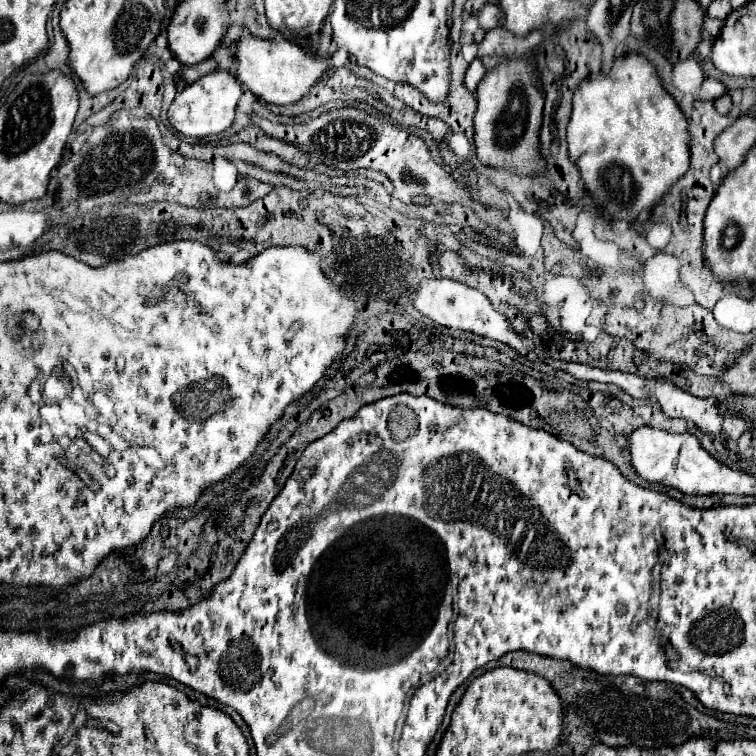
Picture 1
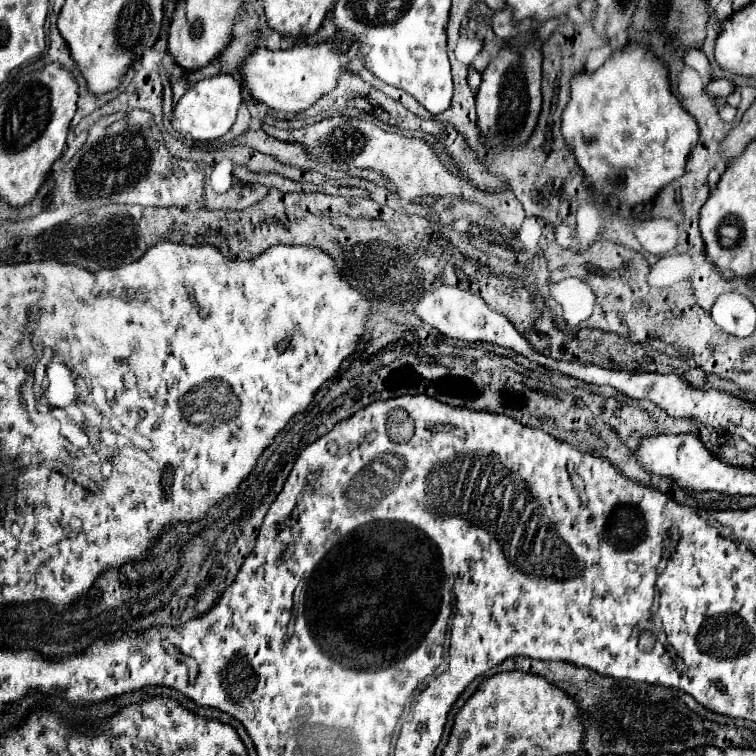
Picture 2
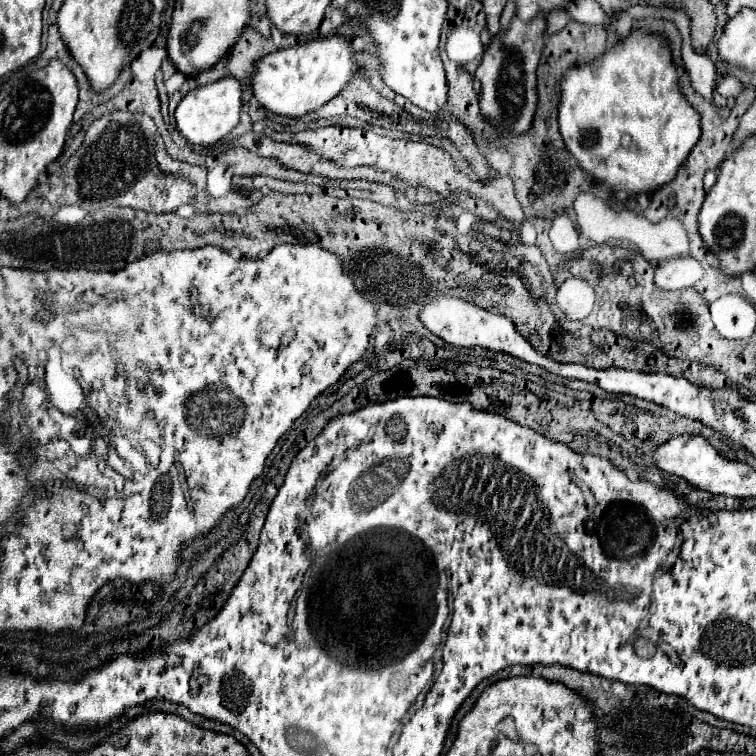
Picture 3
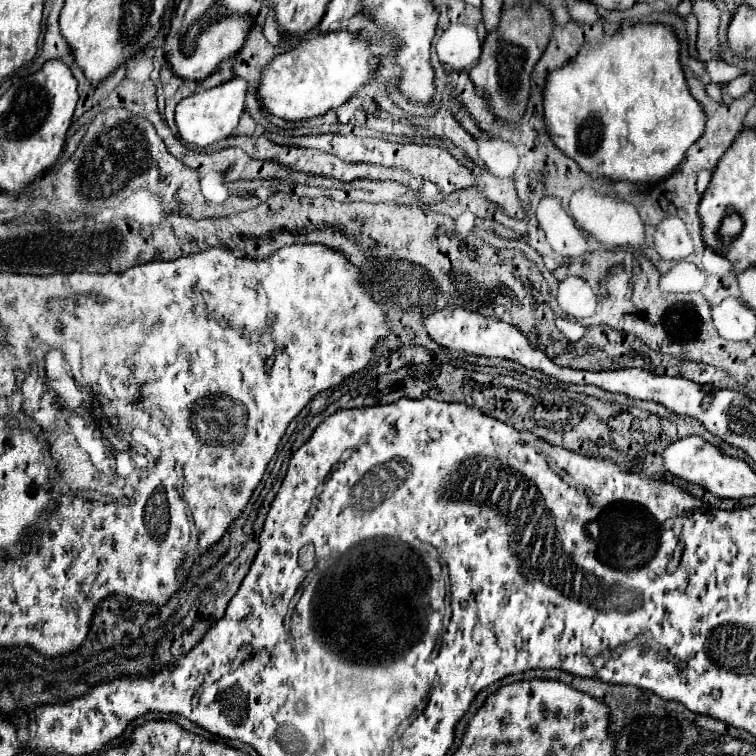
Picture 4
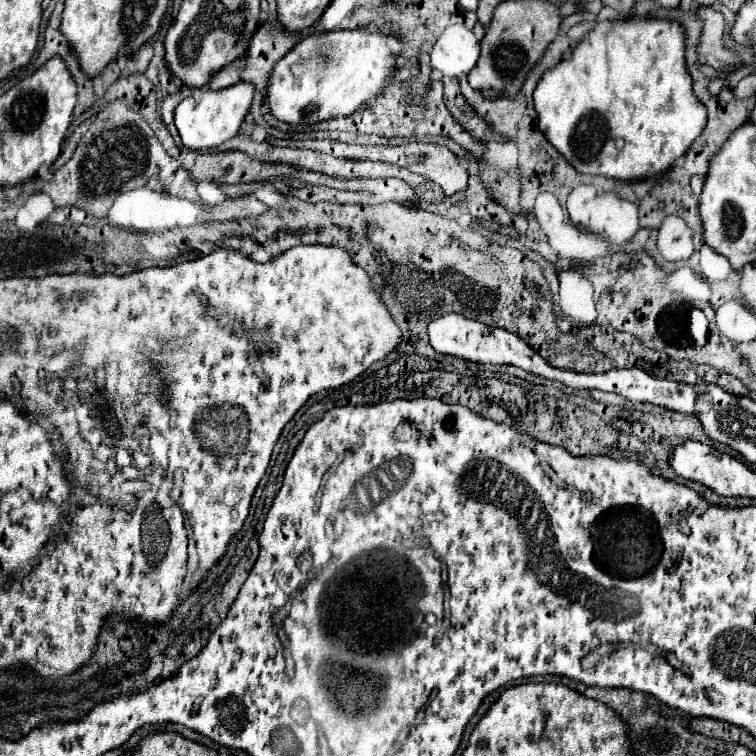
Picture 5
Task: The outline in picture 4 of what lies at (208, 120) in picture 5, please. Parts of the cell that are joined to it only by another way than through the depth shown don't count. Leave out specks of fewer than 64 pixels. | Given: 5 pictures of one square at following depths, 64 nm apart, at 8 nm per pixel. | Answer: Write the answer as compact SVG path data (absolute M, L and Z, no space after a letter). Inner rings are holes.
M232 78L216 88L198 90L192 96L184 98L176 106L176 126L178 126L180 138L198 148L206 148L214 142L220 142L228 136L232 136L232 132L238 126L238 118L246 108L246 88L248 88L248 84L244 80Z

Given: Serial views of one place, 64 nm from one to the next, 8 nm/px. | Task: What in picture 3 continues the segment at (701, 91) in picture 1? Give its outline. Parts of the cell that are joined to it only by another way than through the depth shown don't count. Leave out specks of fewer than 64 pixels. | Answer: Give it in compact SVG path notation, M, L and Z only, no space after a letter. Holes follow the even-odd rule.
M726 76L726 78L722 78L722 80L716 84L714 90L716 90L720 96L728 98L728 96L738 96L738 92L740 92L742 88L744 88L744 86L740 84L738 78L734 78L734 76Z

